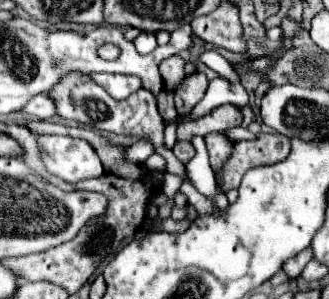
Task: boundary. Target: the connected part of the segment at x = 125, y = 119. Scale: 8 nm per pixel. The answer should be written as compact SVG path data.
M70 72L48 94L50 94L50 98L54 98L58 116L62 116L66 120L74 120L74 122L80 122L80 124L96 128L96 130L106 130L106 132L114 132L114 134L128 134L128 136L140 136L140 138L152 140L156 152L166 158L168 172L184 176L184 164L170 150L164 148L162 116L158 114L154 94L150 94L148 90L140 88L138 92L130 94L126 100L114 100L106 90L102 90L102 86L92 82L92 78L88 74Z

